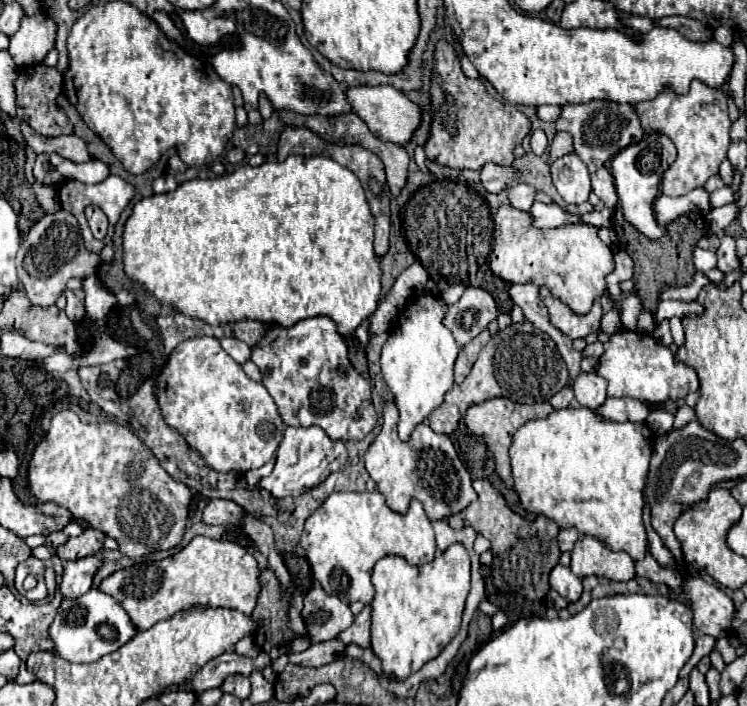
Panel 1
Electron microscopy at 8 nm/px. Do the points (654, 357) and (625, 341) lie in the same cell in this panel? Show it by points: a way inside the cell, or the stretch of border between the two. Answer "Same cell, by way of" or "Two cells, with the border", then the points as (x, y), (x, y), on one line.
Same cell, by way of (641, 348)

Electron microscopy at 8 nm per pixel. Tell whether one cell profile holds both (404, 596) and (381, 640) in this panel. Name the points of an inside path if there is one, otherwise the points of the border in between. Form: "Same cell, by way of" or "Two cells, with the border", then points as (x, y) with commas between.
Same cell, by way of (402, 638), (383, 643)

